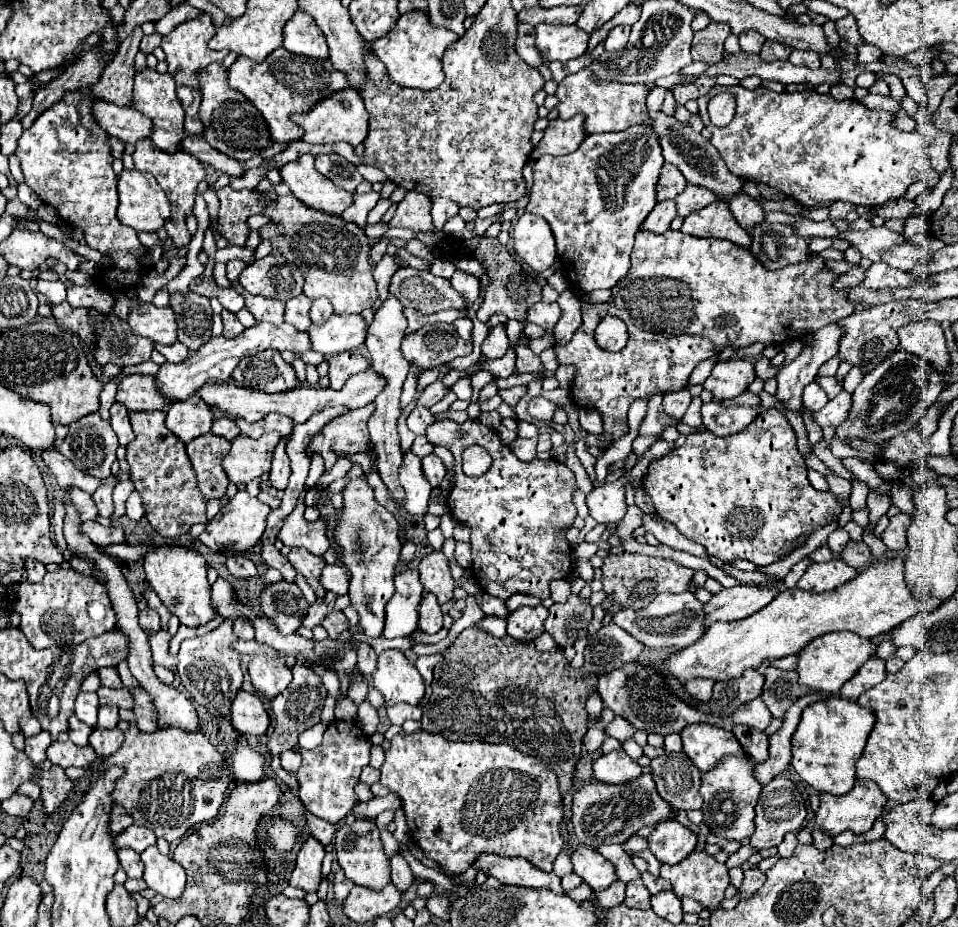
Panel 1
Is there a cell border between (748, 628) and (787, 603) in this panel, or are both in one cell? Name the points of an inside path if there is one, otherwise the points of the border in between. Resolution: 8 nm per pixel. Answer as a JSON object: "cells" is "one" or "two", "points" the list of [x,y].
{"cells":"one","points":[[767,620]]}

